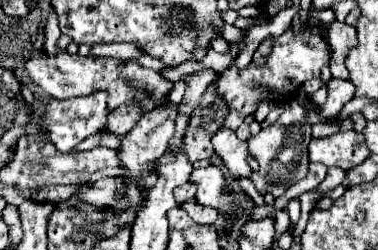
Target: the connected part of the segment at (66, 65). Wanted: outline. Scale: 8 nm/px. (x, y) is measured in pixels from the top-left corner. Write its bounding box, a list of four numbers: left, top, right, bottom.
[27,52,173,110]

